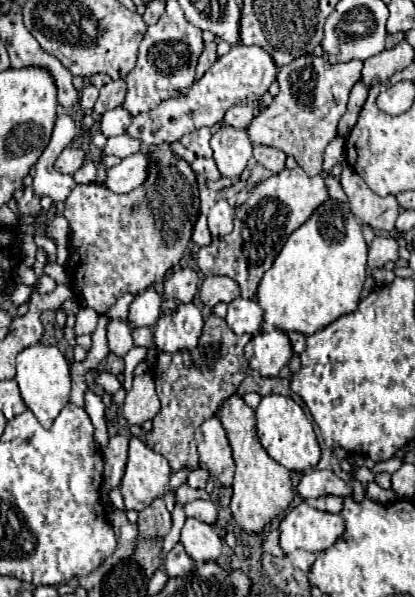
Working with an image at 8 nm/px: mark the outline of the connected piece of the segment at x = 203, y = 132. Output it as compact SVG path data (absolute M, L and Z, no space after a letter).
M202 127L190 135L184 135L184 139L180 139L180 143L196 153L196 155L202 155L202 157L212 157L212 149L210 149L210 129L208 127Z

